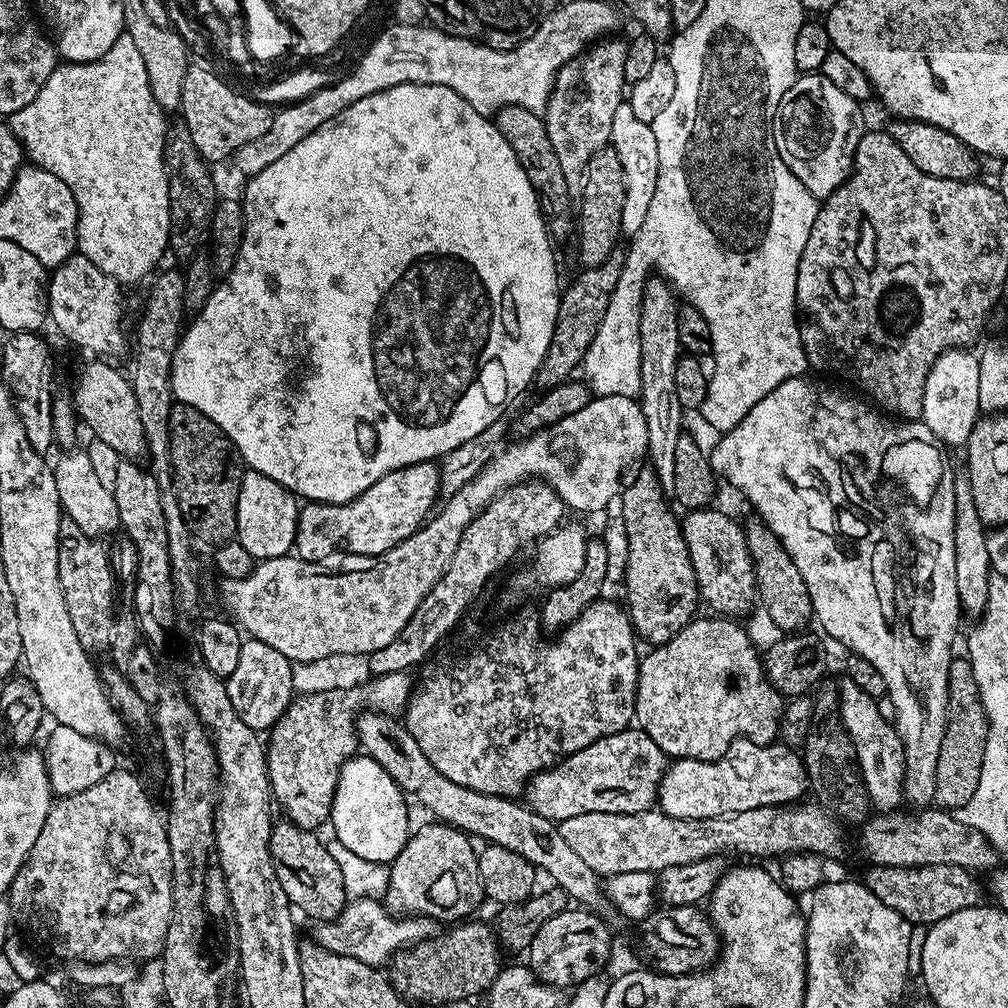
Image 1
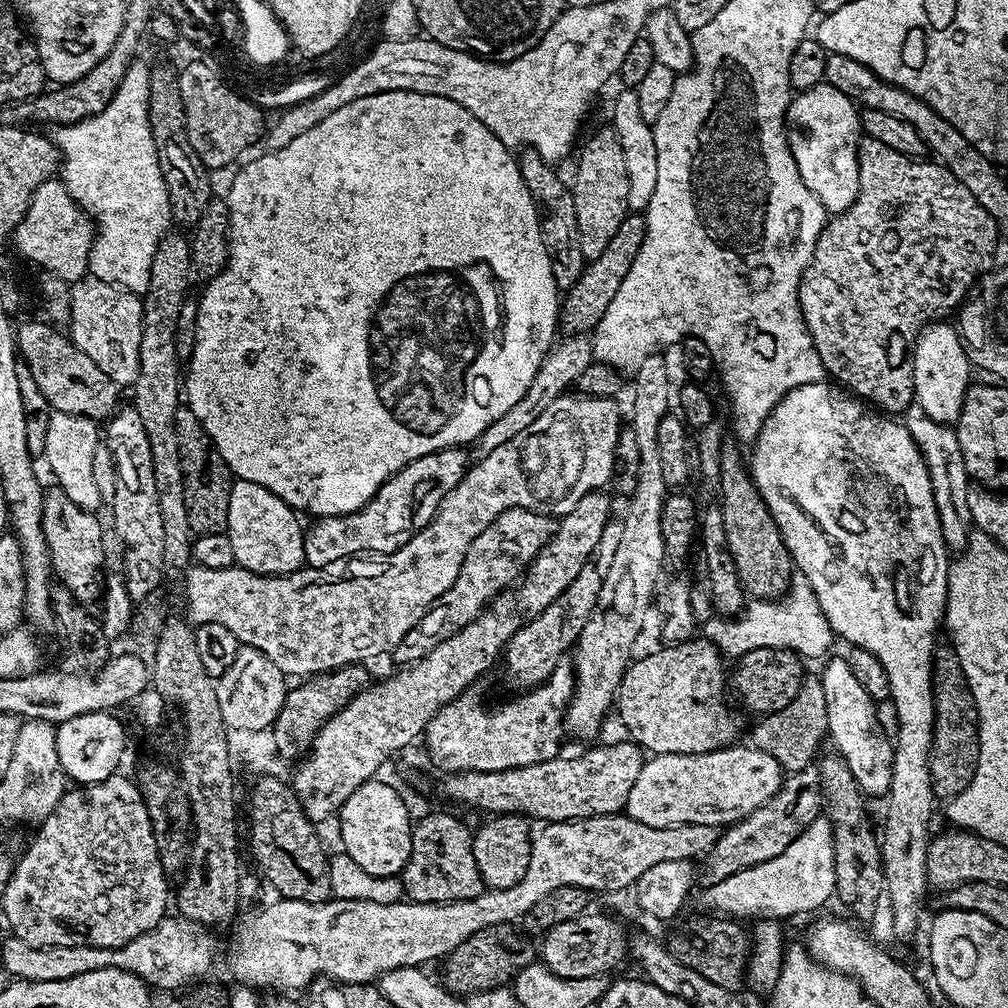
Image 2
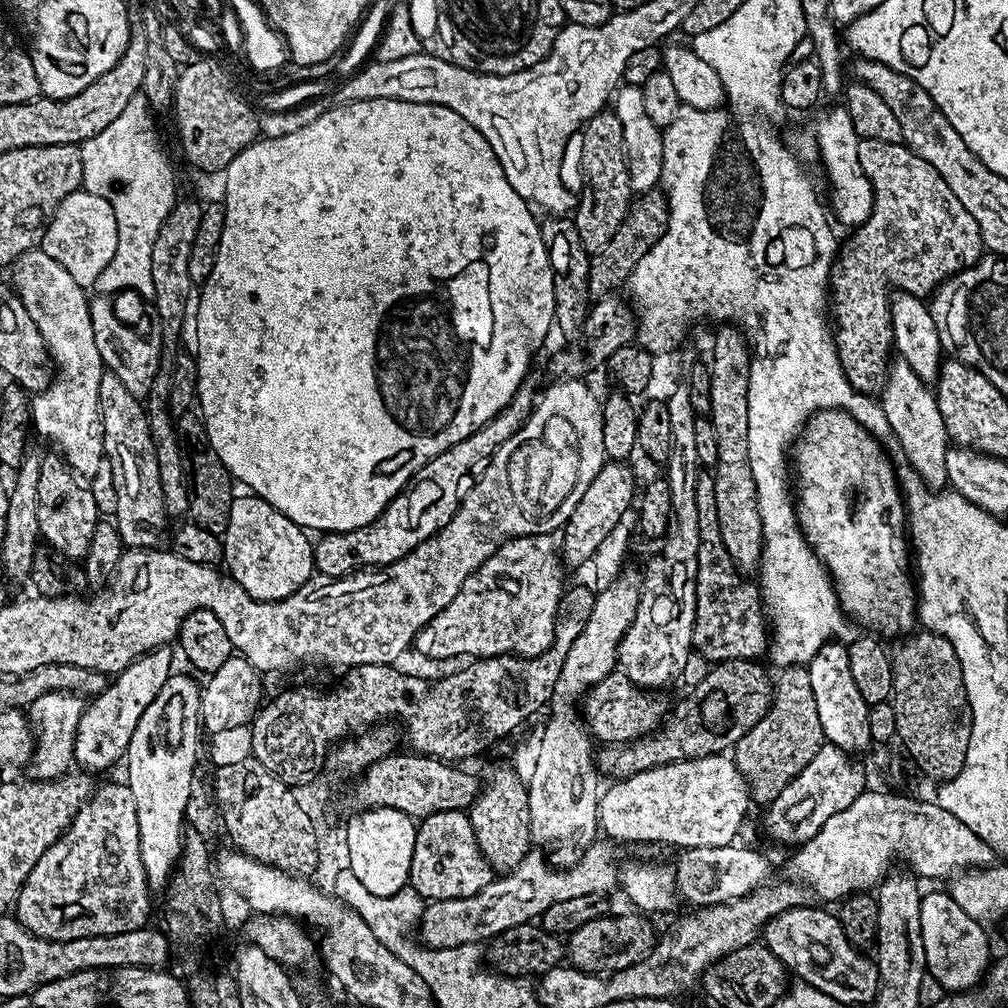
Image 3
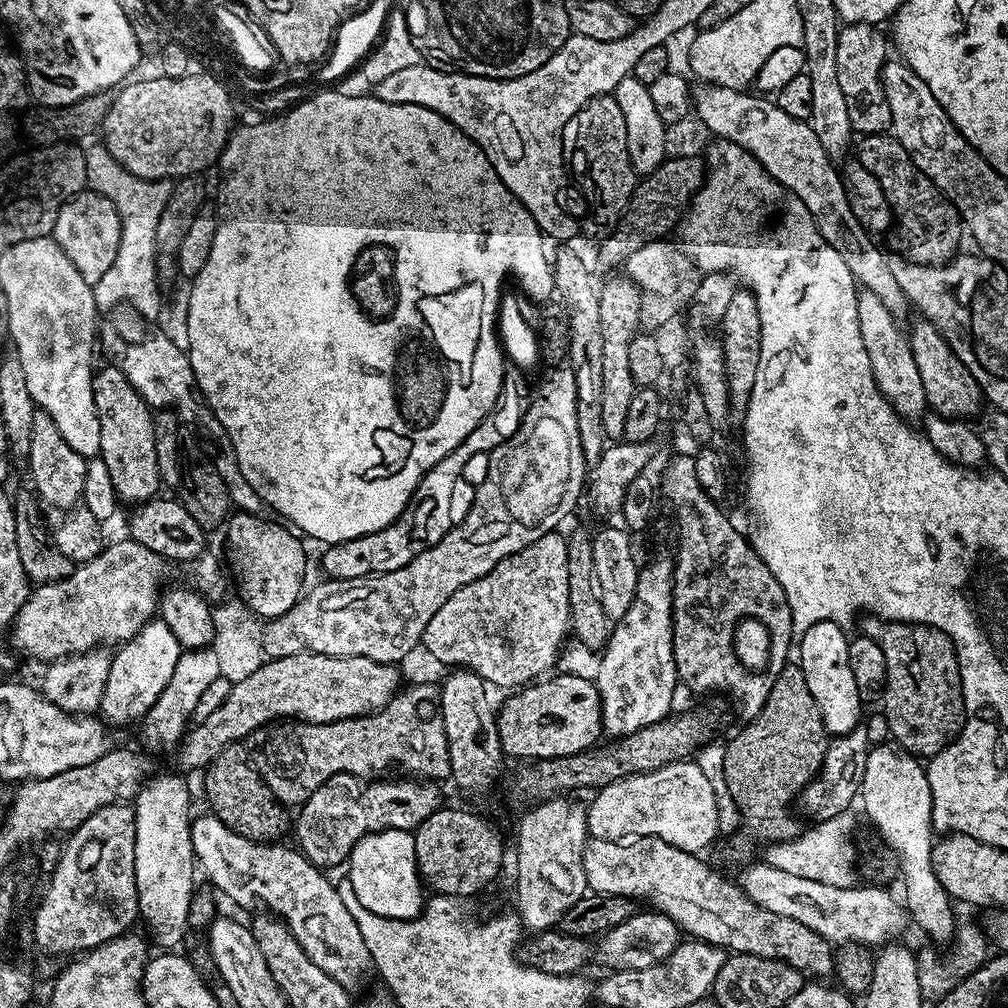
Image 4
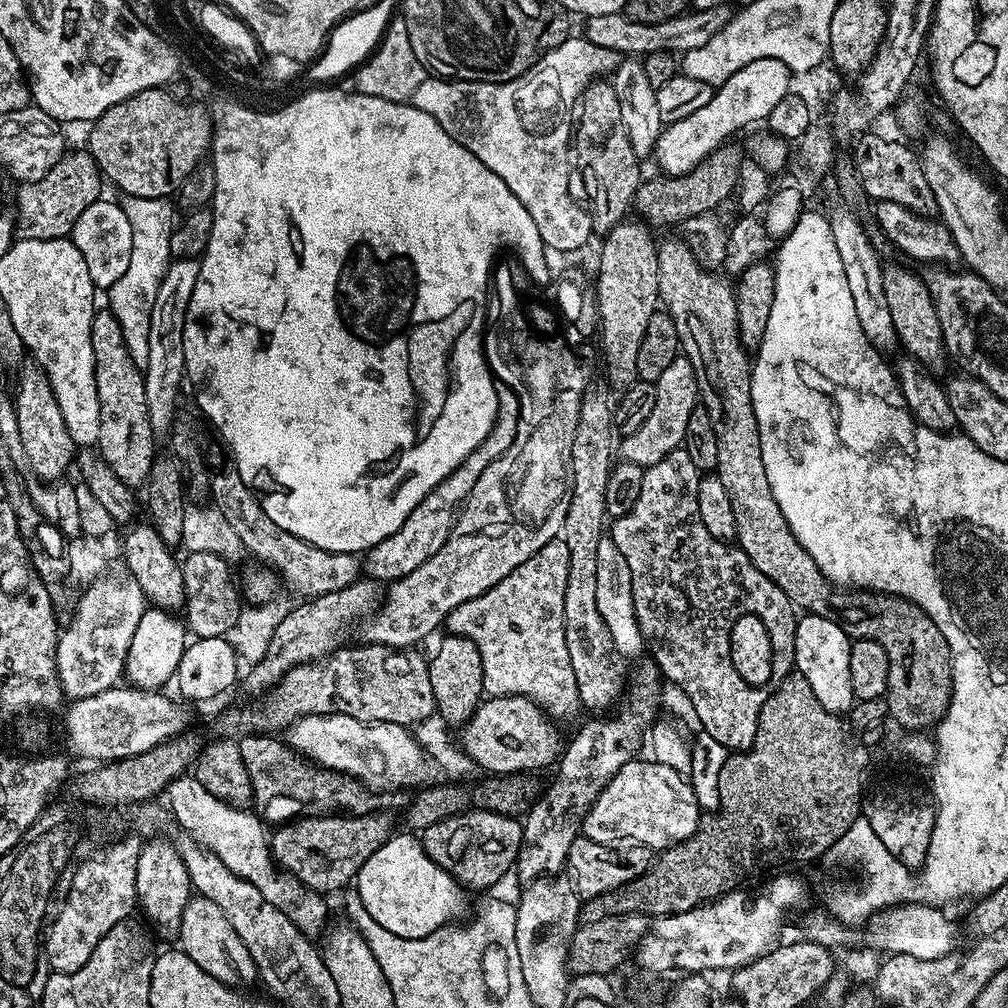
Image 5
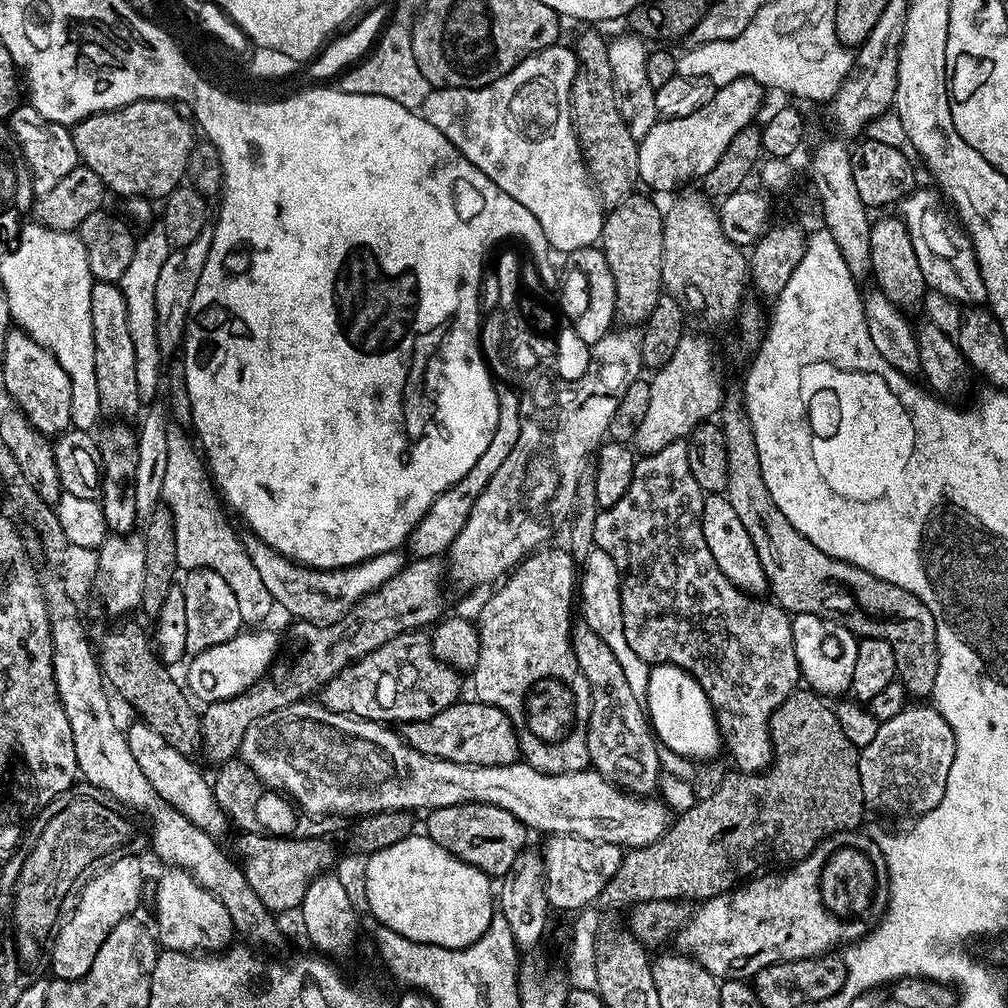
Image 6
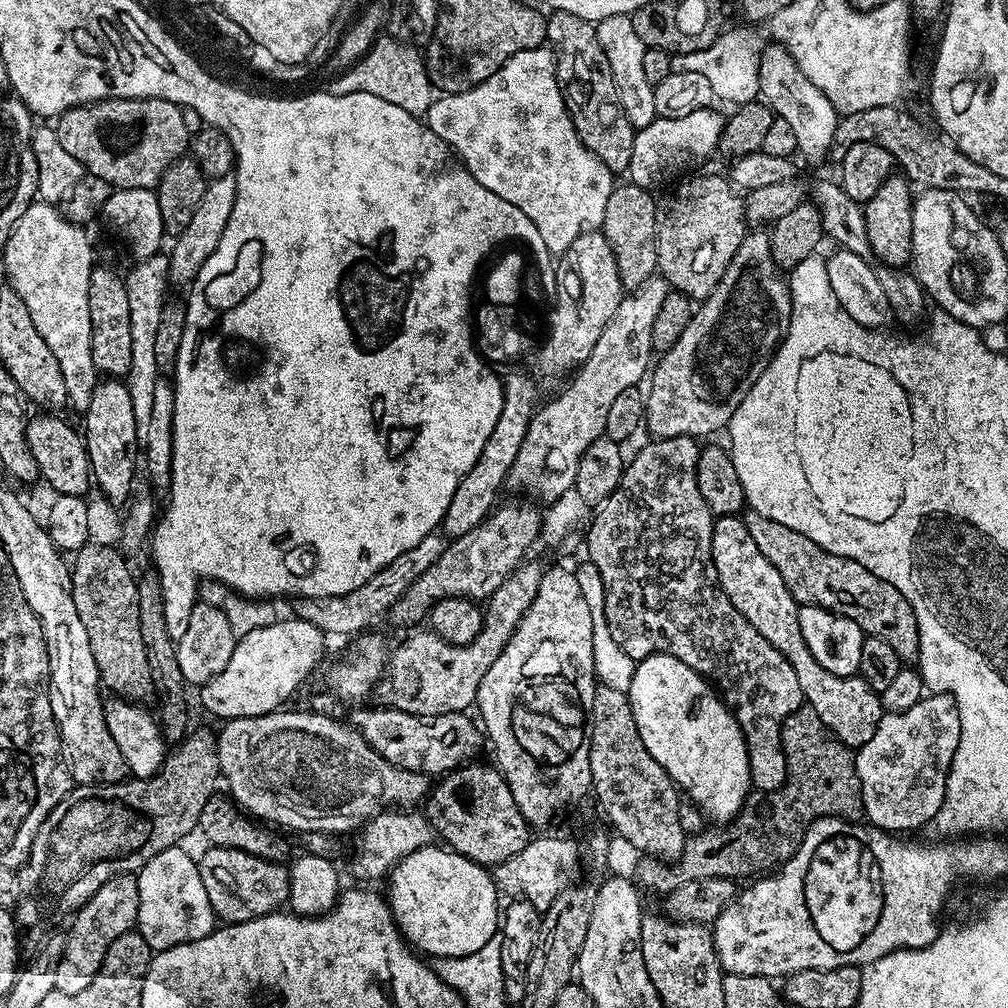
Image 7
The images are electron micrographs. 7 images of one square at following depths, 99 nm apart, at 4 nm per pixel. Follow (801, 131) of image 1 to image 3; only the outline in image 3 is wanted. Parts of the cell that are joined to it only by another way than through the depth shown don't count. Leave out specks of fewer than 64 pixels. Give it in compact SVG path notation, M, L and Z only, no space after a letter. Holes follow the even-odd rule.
M842 106L832 108L814 127L816 151L819 163L824 163L824 172L828 175L828 188L832 191L832 208L836 216L848 227L855 230L870 218L872 213L872 187L862 170L862 162L858 162L858 142L860 137L854 130L854 122L850 122L850 114Z

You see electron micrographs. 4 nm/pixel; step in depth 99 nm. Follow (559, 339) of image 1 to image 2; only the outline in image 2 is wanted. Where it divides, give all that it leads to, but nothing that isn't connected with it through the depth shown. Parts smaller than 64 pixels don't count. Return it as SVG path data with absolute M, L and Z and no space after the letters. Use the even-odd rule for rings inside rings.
M630 214L618 226L618 234L610 238L606 250L598 254L598 258L587 261L584 273L574 282L574 286L563 293L558 324L568 334L588 334L596 329L602 314L608 312L610 302L614 302L614 294L618 294L618 286L622 286L622 278L630 270L634 258L644 241L644 216Z

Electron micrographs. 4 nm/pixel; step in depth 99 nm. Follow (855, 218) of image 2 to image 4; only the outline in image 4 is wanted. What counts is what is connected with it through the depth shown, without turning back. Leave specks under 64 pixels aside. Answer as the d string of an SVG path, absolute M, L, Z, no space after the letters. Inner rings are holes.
M895 135L865 136L859 141L859 164L882 186L892 207L895 227L900 227L903 255L919 264L943 264L957 255L962 221L956 207L932 185L930 178L914 166L910 154L896 141Z

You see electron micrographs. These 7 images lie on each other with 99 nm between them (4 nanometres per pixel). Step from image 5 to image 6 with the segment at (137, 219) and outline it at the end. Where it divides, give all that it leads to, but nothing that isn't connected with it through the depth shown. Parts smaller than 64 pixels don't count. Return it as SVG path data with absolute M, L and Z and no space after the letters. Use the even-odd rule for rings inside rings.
M162 226L149 227L143 237L136 241L134 258L130 258L130 266L126 266L126 274L122 274L119 286L126 298L126 323L130 326L130 339L134 341L134 374L138 374L138 394L141 401L152 402L162 384L162 353L158 346L158 318L154 310L154 286L158 286L158 274L166 263L170 245L166 238L166 230Z

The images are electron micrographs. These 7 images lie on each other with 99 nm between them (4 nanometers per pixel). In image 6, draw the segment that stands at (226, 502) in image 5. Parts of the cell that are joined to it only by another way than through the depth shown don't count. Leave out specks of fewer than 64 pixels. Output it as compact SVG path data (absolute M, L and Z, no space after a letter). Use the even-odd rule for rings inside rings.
M250 536L245 539L246 552L255 565L265 587L271 594L275 605L281 606L295 619L306 620L313 624L334 623L350 611L364 596L370 595L387 579L398 574L405 567L406 560L400 557L399 551L383 552L371 556L360 564L352 564L348 568L307 568L291 561L287 556L267 544L263 540Z

